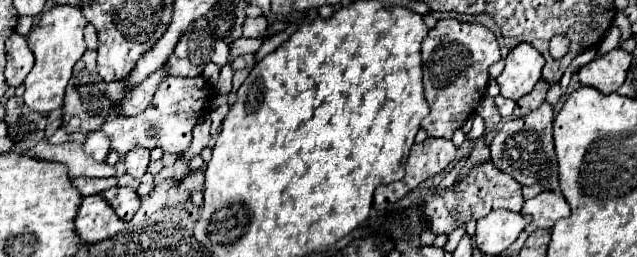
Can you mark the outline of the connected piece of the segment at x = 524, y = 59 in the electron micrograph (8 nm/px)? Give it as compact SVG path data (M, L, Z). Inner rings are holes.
M518 44L506 56L506 68L496 78L500 94L512 100L522 98L540 80L542 68L544 68L544 56L530 44Z

